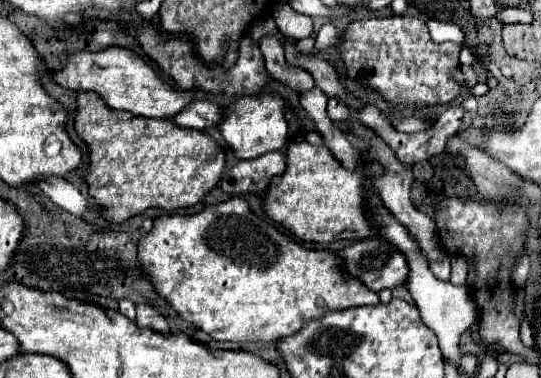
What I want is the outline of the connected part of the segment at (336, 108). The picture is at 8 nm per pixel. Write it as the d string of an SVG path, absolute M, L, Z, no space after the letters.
M330 98L327 103L327 114L332 121L344 121L349 115L349 108L336 98Z

